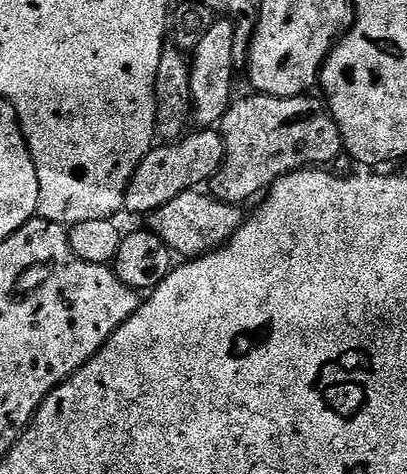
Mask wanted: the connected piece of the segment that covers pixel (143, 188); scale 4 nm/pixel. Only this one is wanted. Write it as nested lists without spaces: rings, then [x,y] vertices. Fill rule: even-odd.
[[[204,127],[189,132],[178,143],[164,143],[154,147],[138,167],[124,196],[124,209],[132,213],[151,215],[158,207],[166,207],[170,199],[201,188],[224,165],[224,138],[215,128]],[[161,148],[161,149],[160,149]]]

